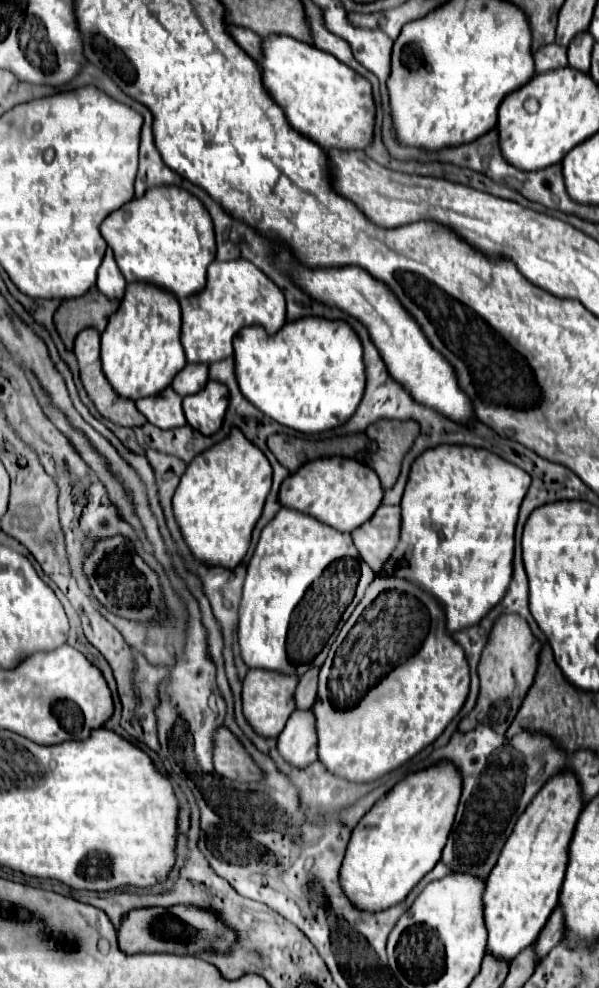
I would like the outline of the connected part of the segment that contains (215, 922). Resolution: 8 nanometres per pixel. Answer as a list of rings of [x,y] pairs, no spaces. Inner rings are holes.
[[[196,905],[174,907],[138,907],[128,911],[118,927],[118,945],[126,955],[136,953],[170,953],[170,955],[202,955],[220,953],[230,955],[238,941],[238,933],[228,927],[220,915]]]

